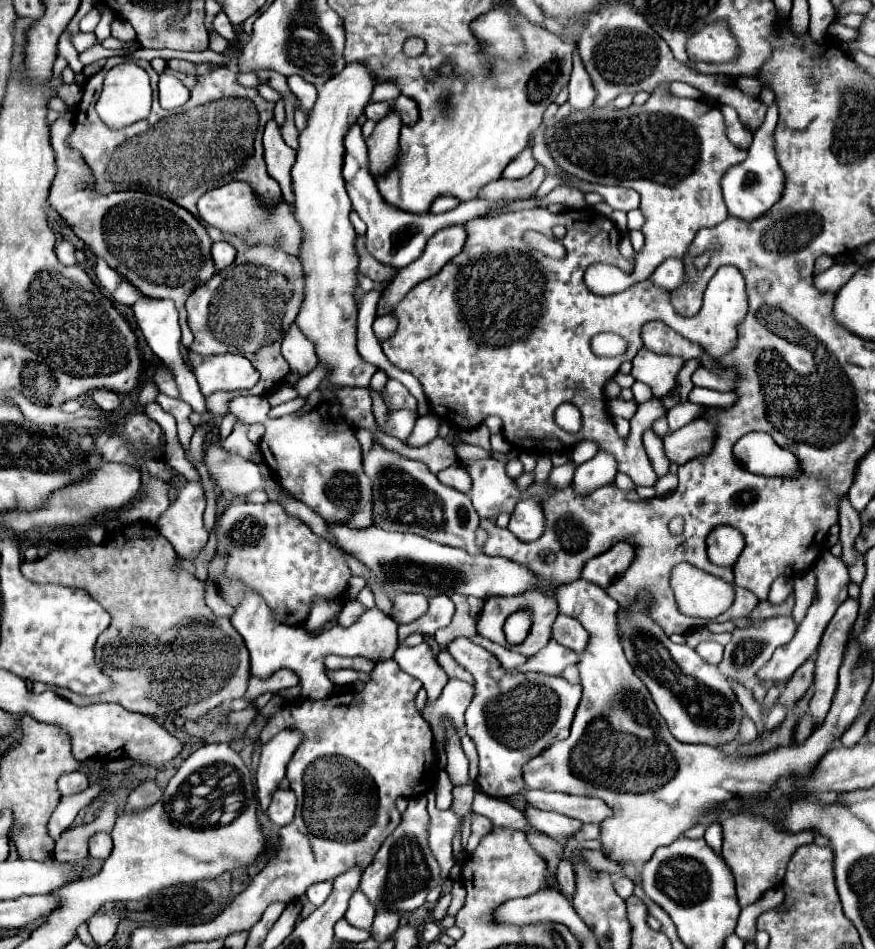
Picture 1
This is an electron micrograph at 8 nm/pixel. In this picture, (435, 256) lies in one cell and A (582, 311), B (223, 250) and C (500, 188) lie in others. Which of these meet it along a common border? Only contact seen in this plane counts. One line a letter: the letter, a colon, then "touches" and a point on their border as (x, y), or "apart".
A: touches (437, 272)
B: apart
C: apart

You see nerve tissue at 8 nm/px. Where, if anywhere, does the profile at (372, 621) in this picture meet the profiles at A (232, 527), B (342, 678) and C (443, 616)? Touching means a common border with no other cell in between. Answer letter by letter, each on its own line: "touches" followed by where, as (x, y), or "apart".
A: touches (268, 608)
B: touches (329, 678)
C: touches (397, 634)

